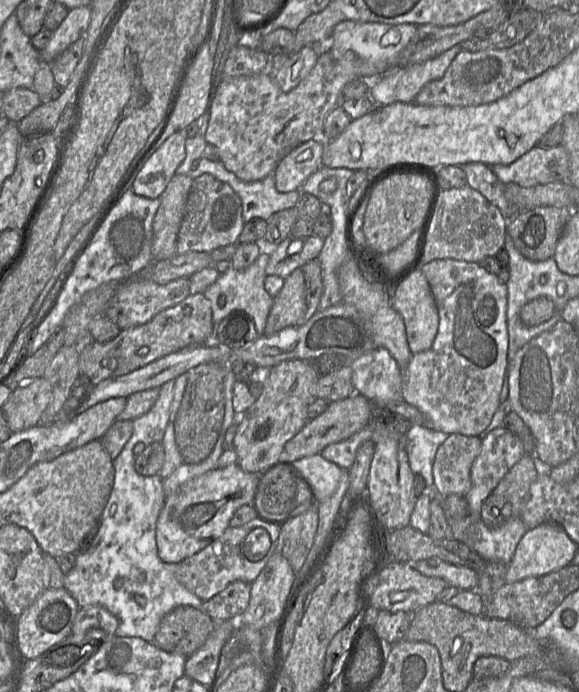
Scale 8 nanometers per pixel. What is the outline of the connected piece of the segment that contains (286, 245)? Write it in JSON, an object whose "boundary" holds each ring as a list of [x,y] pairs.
{"boundary":[[[290,235],[270,251],[267,275],[274,274],[285,279],[295,269],[318,260],[324,240],[316,235],[305,239]]]}

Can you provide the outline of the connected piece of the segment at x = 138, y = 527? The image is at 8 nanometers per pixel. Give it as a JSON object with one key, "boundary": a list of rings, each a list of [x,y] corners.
{"boundary":[[[175,380],[159,387],[159,396],[151,410],[134,420],[133,434],[120,454],[113,460],[115,471],[111,494],[102,512],[94,534],[84,542],[84,548],[76,553],[76,562],[69,574],[64,577],[63,588],[77,601],[80,608],[99,605],[111,612],[119,621],[115,636],[138,637],[152,642],[162,618],[179,606],[201,609],[203,602],[195,594],[184,588],[176,579],[175,565],[164,563],[158,556],[156,545],[156,524],[165,504],[162,478],[141,476],[135,471],[133,452],[135,444],[149,445],[162,442],[169,423],[170,407],[174,397]]]}

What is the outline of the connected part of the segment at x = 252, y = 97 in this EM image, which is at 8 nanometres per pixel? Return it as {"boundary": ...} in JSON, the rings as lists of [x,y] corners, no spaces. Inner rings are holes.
{"boundary":[[[415,36],[411,40],[411,42],[393,59],[393,66],[390,67],[390,62],[367,62],[365,60],[361,60],[353,52],[345,51],[345,50],[327,50],[323,54],[318,56],[317,62],[309,73],[309,75],[302,80],[297,87],[289,92],[282,91],[279,86],[273,80],[271,75],[267,74],[259,74],[255,76],[241,76],[241,77],[223,77],[222,72],[222,80],[219,86],[216,89],[216,97],[210,107],[210,119],[208,122],[208,128],[205,134],[205,137],[211,145],[217,148],[219,153],[220,161],[224,164],[225,168],[234,173],[239,179],[245,182],[255,182],[260,181],[266,178],[269,175],[272,175],[275,171],[277,165],[280,161],[289,154],[292,150],[300,146],[301,144],[308,142],[310,140],[321,139],[322,140],[322,129],[324,127],[324,120],[326,116],[335,108],[340,105],[342,90],[344,86],[356,79],[364,79],[367,81],[376,80],[380,75],[384,74],[390,68],[403,68],[414,64],[420,64],[425,61],[428,61],[438,55],[440,55],[441,49],[439,48],[430,48],[428,45],[428,39],[424,39],[422,41],[417,41]]]}

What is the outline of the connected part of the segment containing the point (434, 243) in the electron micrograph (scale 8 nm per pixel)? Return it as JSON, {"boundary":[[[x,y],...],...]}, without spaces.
{"boundary":[[[469,186],[441,190],[430,222],[421,265],[435,259],[480,262],[504,248],[508,219],[478,190]]]}

